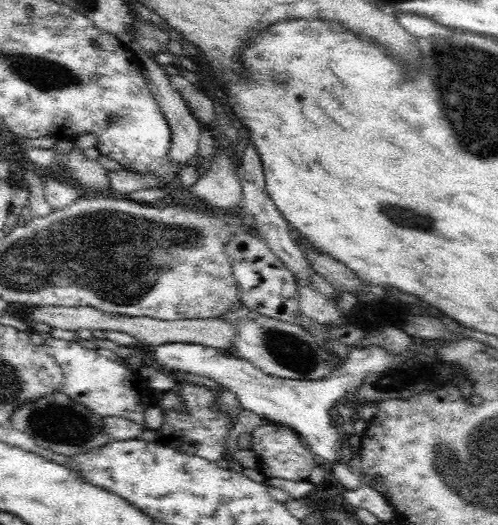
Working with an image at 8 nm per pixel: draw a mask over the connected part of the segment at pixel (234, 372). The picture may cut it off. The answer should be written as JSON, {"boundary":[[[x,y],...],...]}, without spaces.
{"boundary":[[[413,338],[412,340],[414,340],[412,349],[408,349],[400,355],[392,355],[378,345],[349,346],[348,358],[328,377],[315,380],[286,379],[268,375],[245,359],[195,343],[163,343],[154,346],[151,356],[164,373],[177,377],[181,373],[209,377],[219,385],[224,385],[236,393],[237,399],[246,410],[261,415],[266,420],[283,423],[294,429],[307,440],[319,461],[333,463],[332,473],[340,481],[341,487],[351,491],[362,485],[370,484],[373,487],[373,483],[368,479],[361,480],[358,473],[351,471],[350,463],[344,464],[338,461],[342,449],[342,432],[337,425],[333,408],[338,402],[342,402],[348,393],[354,393],[358,387],[365,385],[368,375],[384,371],[392,364],[401,363],[402,360],[408,359],[418,352],[433,351],[430,345],[427,345],[426,339]]]}

